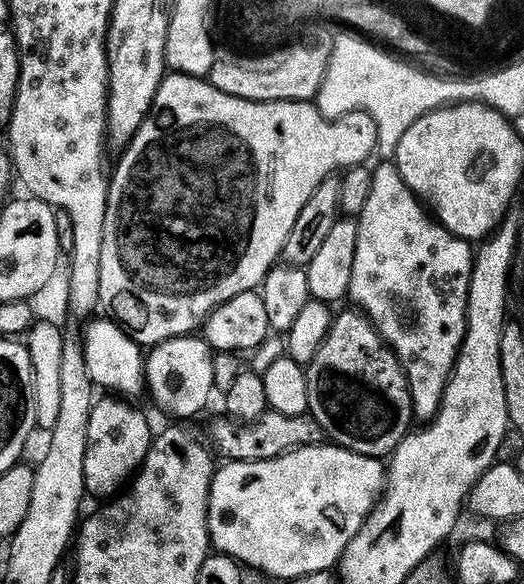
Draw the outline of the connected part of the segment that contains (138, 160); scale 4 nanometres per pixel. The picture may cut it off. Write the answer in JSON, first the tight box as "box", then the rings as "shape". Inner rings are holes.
{"box":[98,74,378,346],"shape":[[[166,74],[158,84],[158,89],[154,95],[154,101],[150,107],[150,112],[140,122],[140,126],[136,130],[134,137],[130,139],[130,143],[125,148],[121,149],[118,160],[118,165],[114,168],[114,173],[111,171],[108,176],[108,187],[106,190],[106,213],[100,222],[102,228],[102,239],[98,244],[100,248],[100,280],[98,286],[98,298],[103,305],[110,304],[113,319],[117,321],[121,327],[125,328],[130,339],[135,340],[140,346],[153,346],[164,342],[168,338],[176,338],[177,336],[189,336],[197,333],[203,327],[204,321],[209,316],[213,308],[218,308],[226,300],[230,300],[236,294],[248,292],[257,289],[262,283],[262,279],[270,273],[271,268],[275,267],[276,261],[283,255],[286,247],[286,241],[290,239],[290,231],[296,222],[296,214],[300,214],[300,210],[304,210],[304,202],[308,202],[308,198],[312,198],[312,190],[316,190],[316,186],[320,186],[320,182],[327,179],[337,168],[339,170],[347,170],[354,165],[365,165],[375,155],[378,147],[377,142],[377,124],[364,111],[350,112],[342,117],[336,117],[334,120],[329,120],[323,116],[314,102],[309,99],[305,100],[245,100],[239,96],[229,96],[224,90],[220,90],[209,79],[203,78],[201,75],[183,75],[183,74]]]}

